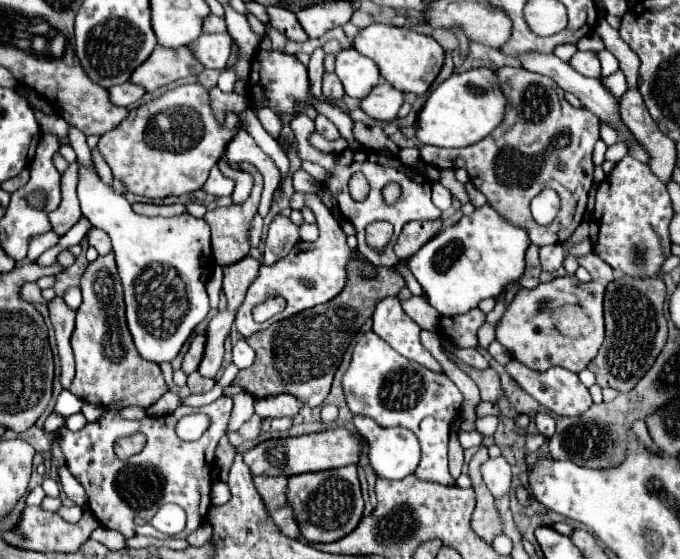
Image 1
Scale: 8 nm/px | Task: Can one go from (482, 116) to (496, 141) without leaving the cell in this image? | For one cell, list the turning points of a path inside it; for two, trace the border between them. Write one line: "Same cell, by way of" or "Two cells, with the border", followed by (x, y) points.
Two cells, with the border (437, 147), (467, 147), (481, 141), (492, 133), (494, 129), (497, 129), (497, 126), (500, 126), (507, 107), (507, 97), (501, 88), (497, 71)

